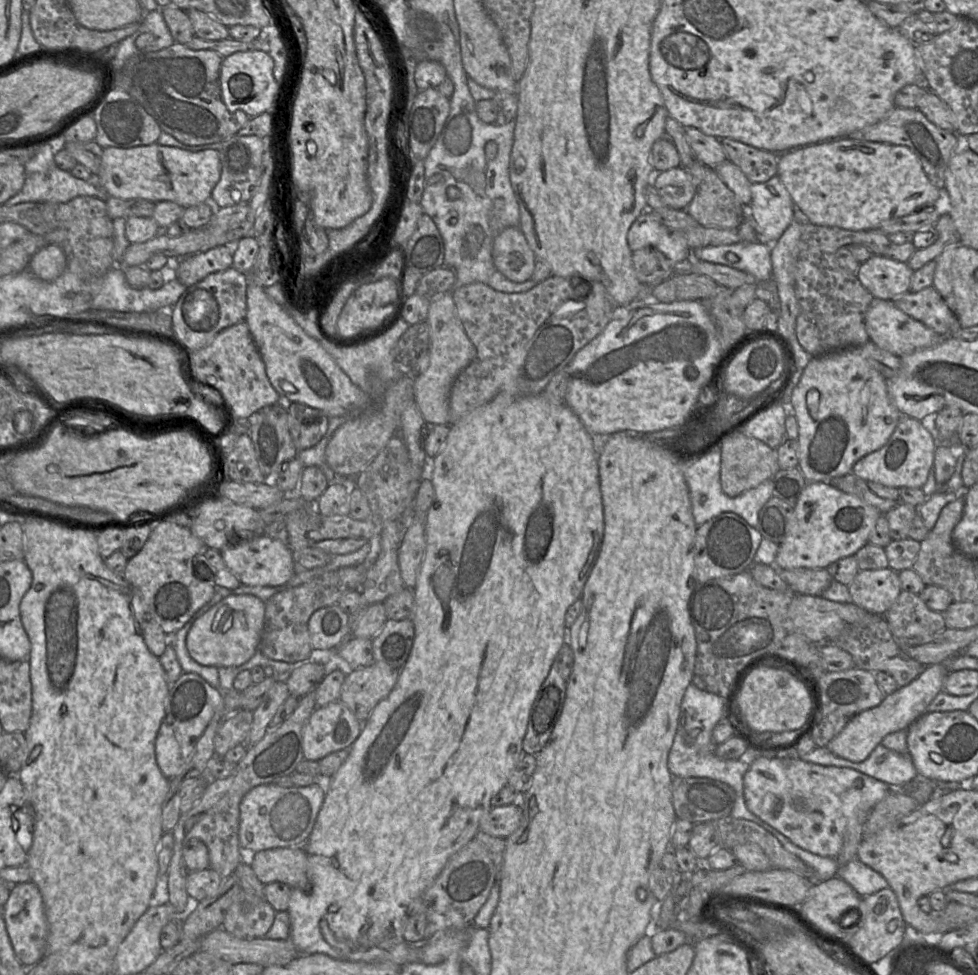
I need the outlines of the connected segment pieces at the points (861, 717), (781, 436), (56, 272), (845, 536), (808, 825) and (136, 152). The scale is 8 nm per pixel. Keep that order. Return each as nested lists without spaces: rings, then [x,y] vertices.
[[[944,662],[926,666],[917,678],[908,685],[886,695],[878,706],[864,710],[853,716],[841,732],[827,744],[827,749],[834,755],[851,762],[866,760],[886,735],[907,729],[926,713],[931,701],[943,691],[944,680],[948,673]]]
[[[778,398],[761,410],[739,431],[777,449],[786,439],[785,419],[784,407]]]
[[[47,244],[30,259],[28,269],[44,281],[53,281],[67,268],[67,257],[56,244]]]
[[[808,482],[802,489],[791,517],[791,528],[778,546],[774,566],[778,569],[826,569],[837,560],[855,555],[866,545],[882,513],[830,483]]]
[[[758,757],[750,764],[743,788],[750,812],[798,847],[830,858],[836,858],[842,848],[849,819],[856,812],[870,812],[891,791],[886,783],[852,768],[767,757]]]
[[[154,143],[129,148],[103,149],[96,183],[106,194],[123,200],[143,199],[153,203],[171,201],[184,208],[209,203],[221,175],[217,150],[190,152]]]

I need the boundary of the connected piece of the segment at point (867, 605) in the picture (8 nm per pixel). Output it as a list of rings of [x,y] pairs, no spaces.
[[[890,567],[860,570],[847,586],[853,603],[881,616],[884,616],[902,592],[898,572]]]

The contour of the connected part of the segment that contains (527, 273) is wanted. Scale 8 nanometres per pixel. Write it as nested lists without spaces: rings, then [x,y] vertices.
[[[519,227],[505,228],[494,238],[492,260],[498,272],[517,283],[531,278],[536,263],[535,254]]]

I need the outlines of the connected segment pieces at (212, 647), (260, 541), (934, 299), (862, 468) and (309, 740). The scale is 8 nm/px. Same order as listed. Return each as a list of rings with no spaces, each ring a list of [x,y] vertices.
[[[250,594],[230,595],[215,604],[192,625],[186,638],[190,656],[200,665],[238,667],[259,649],[264,627],[265,602]]]
[[[266,535],[256,536],[221,550],[227,568],[242,585],[276,587],[288,582],[295,574],[292,551],[282,542]]]
[[[932,285],[917,292],[909,291],[891,301],[941,336],[952,336],[962,327],[957,316]]]
[[[903,416],[888,441],[880,449],[859,459],[851,473],[866,482],[877,482],[888,487],[922,488],[933,467],[937,445],[938,440],[930,428],[929,420]]]
[[[340,700],[317,707],[303,728],[304,759],[320,761],[327,755],[349,749],[363,724]]]

